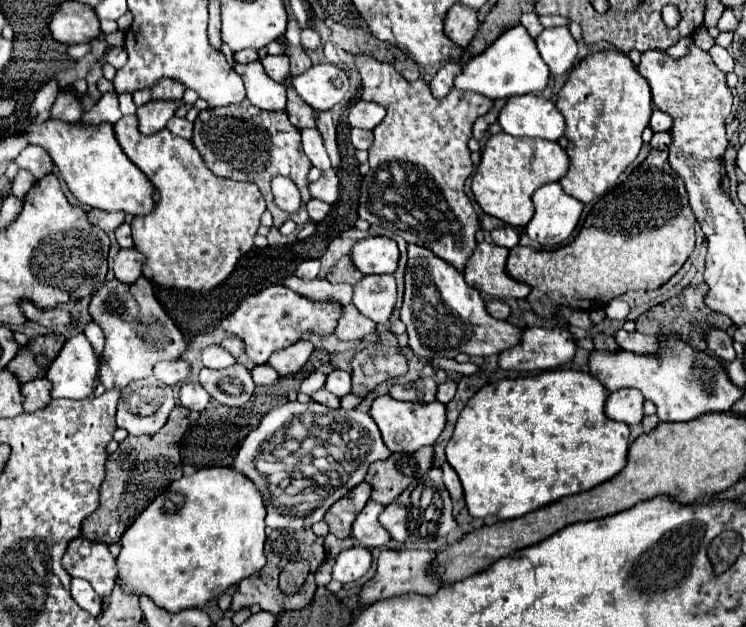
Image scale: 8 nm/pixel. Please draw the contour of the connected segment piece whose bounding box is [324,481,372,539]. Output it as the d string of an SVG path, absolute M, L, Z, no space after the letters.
M362 481L358 487L354 487L354 491L350 491L346 497L342 497L338 503L334 503L334 507L330 507L330 511L326 511L324 521L328 523L332 535L336 535L338 539L350 537L352 523L354 523L356 515L368 503L370 491L372 491L370 485L366 481Z

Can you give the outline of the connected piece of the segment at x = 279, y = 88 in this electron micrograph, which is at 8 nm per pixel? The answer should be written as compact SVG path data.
M234 61L234 71L242 77L250 103L268 111L286 109L286 85L270 79L260 61L246 65Z

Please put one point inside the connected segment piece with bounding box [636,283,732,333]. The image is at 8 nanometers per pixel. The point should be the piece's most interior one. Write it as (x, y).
(673, 316)

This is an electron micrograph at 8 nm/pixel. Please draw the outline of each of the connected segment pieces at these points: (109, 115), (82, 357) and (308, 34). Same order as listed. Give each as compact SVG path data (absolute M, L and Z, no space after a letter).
M106 93L100 97L100 101L88 111L84 113L82 121L90 121L90 123L100 123L104 119L108 119L110 123L116 123L116 119L120 119L122 113L118 109L118 93Z
M84 333L70 337L58 359L50 365L46 377L52 381L52 397L84 399L92 395L92 383L98 375L98 355Z
M310 27L302 29L302 47L304 49L316 49L320 45L322 45L322 39L314 29L310 29Z

